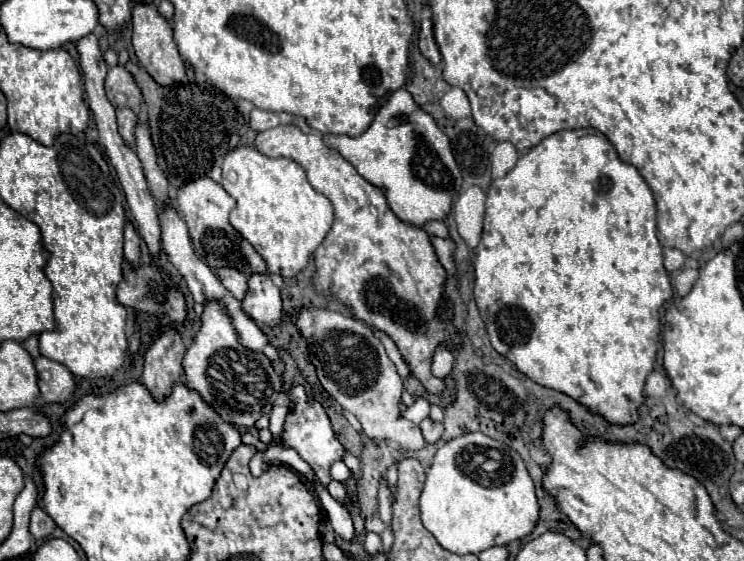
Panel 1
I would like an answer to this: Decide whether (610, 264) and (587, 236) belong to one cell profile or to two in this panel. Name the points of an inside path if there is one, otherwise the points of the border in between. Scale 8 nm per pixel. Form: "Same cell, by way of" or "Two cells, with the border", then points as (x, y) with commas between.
Same cell, by way of (606, 244)

